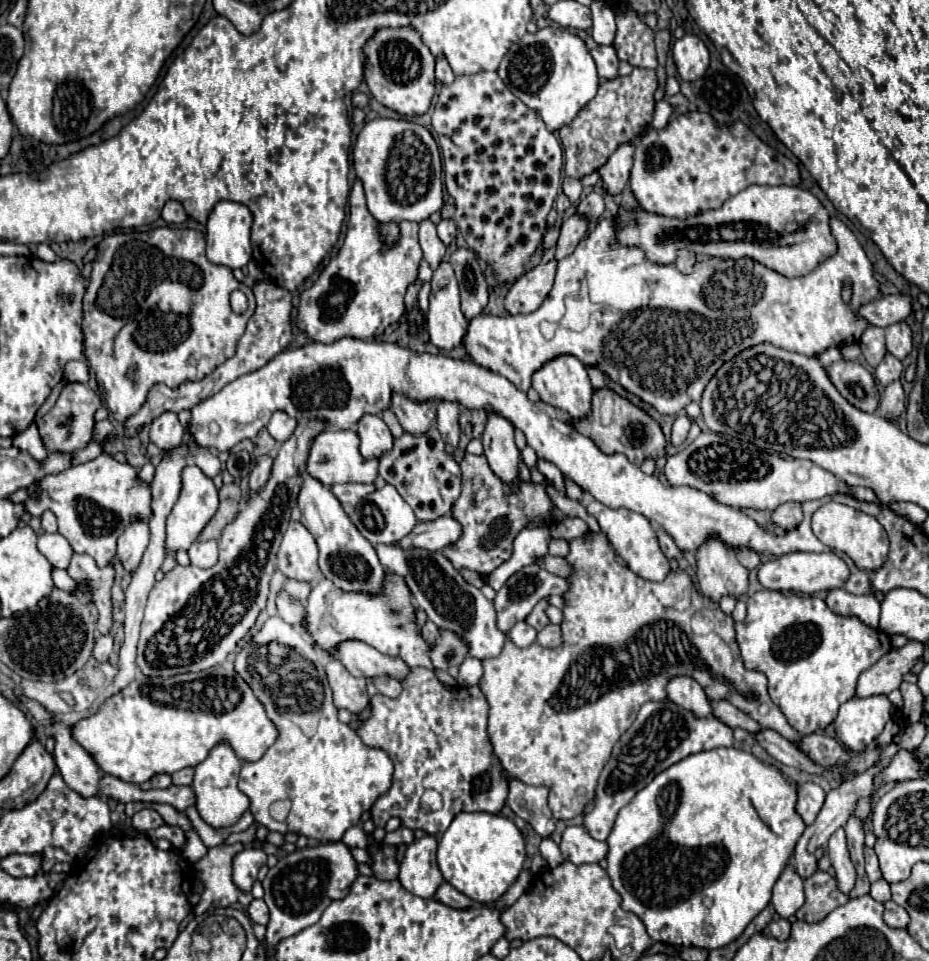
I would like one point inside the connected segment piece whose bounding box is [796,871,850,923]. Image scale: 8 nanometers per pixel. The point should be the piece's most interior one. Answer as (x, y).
(822, 894)

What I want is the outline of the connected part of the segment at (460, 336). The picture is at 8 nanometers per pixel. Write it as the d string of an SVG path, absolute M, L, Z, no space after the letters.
M440 263L430 285L428 335L438 349L452 351L464 343L464 335L468 331L468 319L460 309L460 293L452 267L448 263Z

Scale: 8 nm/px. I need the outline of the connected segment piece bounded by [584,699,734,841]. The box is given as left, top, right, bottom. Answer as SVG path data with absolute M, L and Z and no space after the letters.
M672 701L644 703L638 711L632 727L618 739L612 749L610 761L604 765L598 785L594 805L584 813L584 829L598 841L606 841L610 835L618 811L632 801L632 797L644 789L658 773L672 767L674 763L686 759L688 755L710 751L716 747L730 747L734 743L732 729L718 721L716 717L692 717L686 709L680 709Z

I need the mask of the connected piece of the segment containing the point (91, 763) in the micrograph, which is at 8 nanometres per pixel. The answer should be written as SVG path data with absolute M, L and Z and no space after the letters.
M24 699L22 701L26 703L26 709L30 711L30 715L36 719L36 723L46 731L48 737L52 737L56 741L54 745L54 759L56 759L56 765L66 781L66 785L70 789L76 789L76 793L84 793L84 797L94 797L98 795L98 779L100 779L100 769L96 765L96 761L92 759L92 755L74 739L72 735L72 727L66 727L66 725L60 725L56 721L56 715L52 711L48 711L44 705L40 705L38 701L30 701L30 699Z

